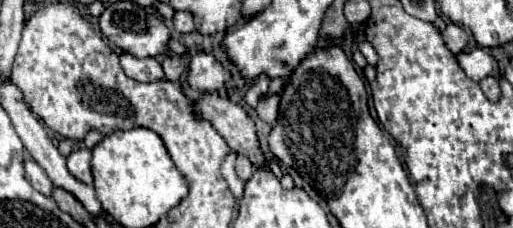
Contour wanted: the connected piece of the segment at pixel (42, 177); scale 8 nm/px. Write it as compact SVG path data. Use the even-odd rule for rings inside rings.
M28 160L28 162L24 162L24 170L26 170L26 178L28 178L28 182L32 184L32 188L36 188L38 192L42 192L44 196L52 196L52 192L54 192L54 184L52 184L52 180L48 178L48 174L34 162L34 160Z

